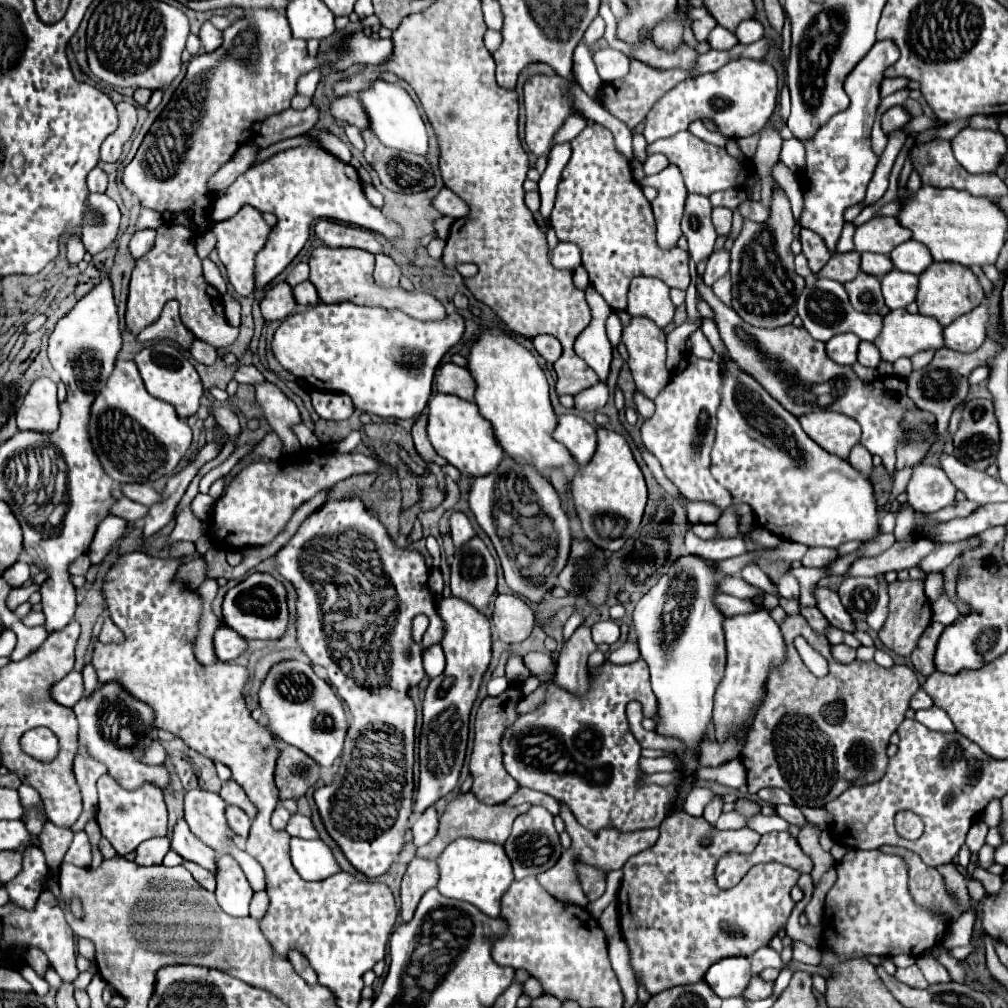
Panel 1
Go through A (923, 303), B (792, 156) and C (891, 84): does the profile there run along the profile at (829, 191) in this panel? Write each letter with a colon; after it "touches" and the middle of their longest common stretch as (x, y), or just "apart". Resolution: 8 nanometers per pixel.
A: apart
B: touches (805, 157)
C: touches (879, 87)

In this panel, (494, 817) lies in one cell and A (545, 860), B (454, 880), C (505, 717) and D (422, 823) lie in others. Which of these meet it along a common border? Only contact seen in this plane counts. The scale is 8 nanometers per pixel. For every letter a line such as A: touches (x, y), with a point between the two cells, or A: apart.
A: touches (513, 822)
B: touches (469, 837)
C: touches (482, 801)
D: touches (434, 835)

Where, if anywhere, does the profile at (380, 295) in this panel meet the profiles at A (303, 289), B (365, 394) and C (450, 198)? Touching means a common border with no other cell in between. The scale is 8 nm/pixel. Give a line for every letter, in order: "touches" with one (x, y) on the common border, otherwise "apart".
A: touches (315, 289)
B: touches (385, 308)
C: apart

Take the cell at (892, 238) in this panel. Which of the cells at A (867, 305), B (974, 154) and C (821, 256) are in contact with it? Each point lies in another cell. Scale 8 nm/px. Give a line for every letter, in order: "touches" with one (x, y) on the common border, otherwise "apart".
A: apart
B: apart
C: apart

